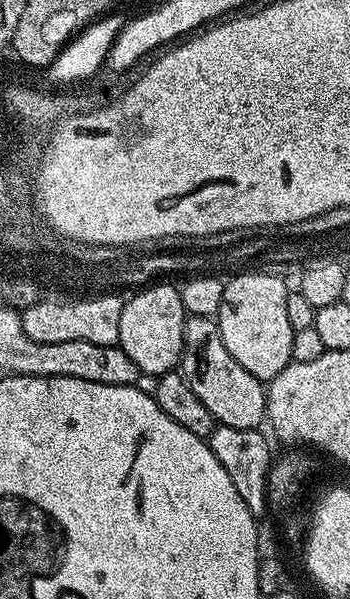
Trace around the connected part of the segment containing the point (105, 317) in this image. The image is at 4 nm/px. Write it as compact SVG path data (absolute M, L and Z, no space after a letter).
M112 293L106 300L83 304L73 304L67 298L60 300L60 303L59 298L48 298L43 303L30 305L20 311L22 329L26 329L26 337L30 337L30 341L42 345L54 345L58 341L94 341L94 345L115 347L120 342L118 325L122 322L125 304L125 300L118 296Z

